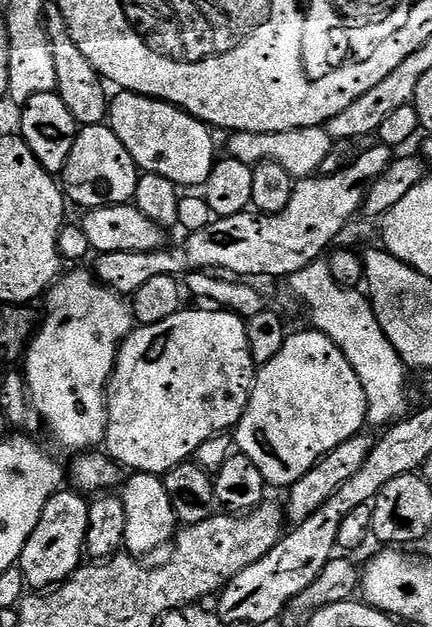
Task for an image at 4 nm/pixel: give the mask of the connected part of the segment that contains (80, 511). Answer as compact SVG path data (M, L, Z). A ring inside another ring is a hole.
M58 491L48 500L42 519L38 527L34 527L34 535L30 535L20 556L18 568L29 590L51 590L68 580L85 560L89 502L79 492L64 492Z

